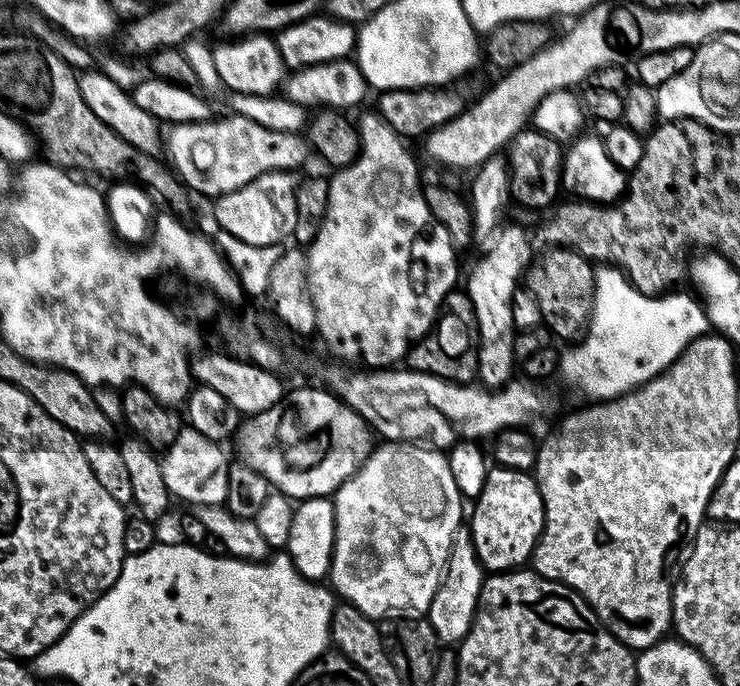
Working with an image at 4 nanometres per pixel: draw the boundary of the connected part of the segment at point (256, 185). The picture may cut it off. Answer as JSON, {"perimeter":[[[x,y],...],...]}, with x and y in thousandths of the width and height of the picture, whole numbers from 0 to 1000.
{"perimeter":[[[399,249],[361,251],[343,259],[343,265],[311,283],[297,286],[291,293],[293,294],[292,321],[297,325],[296,331],[309,338],[315,347],[341,356],[346,362],[361,363],[365,356],[391,348],[403,324],[403,294],[400,293],[403,258],[400,257]]]}

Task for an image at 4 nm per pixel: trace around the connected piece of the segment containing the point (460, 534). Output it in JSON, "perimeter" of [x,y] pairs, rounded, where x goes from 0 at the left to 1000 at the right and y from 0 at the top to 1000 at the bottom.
{"perimeter":[[[619,773],[611,786],[611,800],[605,809],[605,822],[600,828],[600,838],[581,878],[576,902],[584,908],[584,917],[596,940],[620,940],[628,924],[635,918],[638,904],[643,898],[643,879],[649,876],[649,862],[657,844],[655,829],[638,794],[638,778],[632,773]]]}

